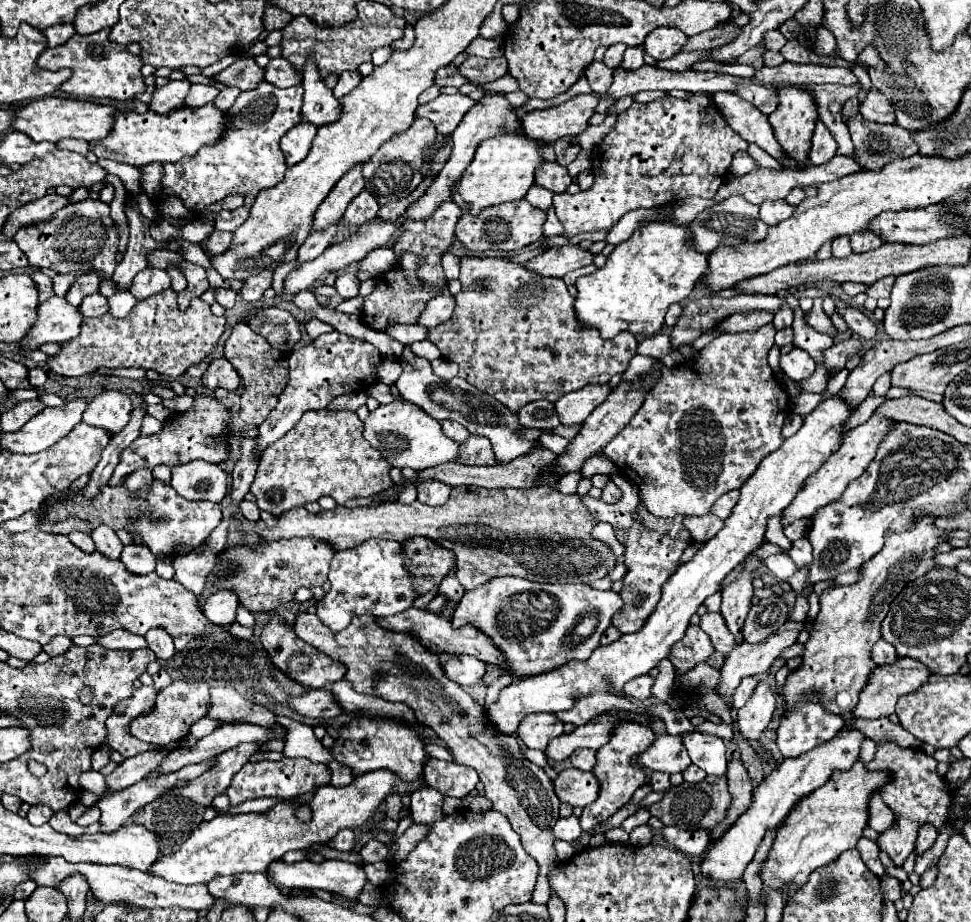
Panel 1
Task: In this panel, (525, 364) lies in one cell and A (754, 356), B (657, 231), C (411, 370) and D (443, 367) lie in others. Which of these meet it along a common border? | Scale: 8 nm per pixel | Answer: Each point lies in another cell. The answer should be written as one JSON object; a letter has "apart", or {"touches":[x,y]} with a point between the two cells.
{"A":{"touches":[628,363]},"B":{"touches":[595,327]},"C":{"touches":[487,393]},"D":{"touches":[452,361]}}

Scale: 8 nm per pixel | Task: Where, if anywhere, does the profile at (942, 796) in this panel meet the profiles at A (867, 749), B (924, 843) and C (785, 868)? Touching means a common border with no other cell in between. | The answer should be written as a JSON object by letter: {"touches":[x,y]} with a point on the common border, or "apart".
{"A":{"touches":[873,755]},"B":{"touches":[918,829]},"C":{"touches":[881,770]}}

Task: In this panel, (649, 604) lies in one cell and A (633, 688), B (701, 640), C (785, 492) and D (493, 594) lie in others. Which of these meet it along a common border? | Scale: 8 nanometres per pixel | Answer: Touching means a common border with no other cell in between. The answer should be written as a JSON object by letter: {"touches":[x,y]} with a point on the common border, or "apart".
{"A":"apart","B":"apart","C":{"touches":[656,605]},"D":{"touches":[620,609]}}

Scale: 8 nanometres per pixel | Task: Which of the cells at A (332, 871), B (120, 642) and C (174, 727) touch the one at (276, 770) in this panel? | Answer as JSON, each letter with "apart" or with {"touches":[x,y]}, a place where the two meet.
{"A":"apart","B":"apart","C":"apart"}

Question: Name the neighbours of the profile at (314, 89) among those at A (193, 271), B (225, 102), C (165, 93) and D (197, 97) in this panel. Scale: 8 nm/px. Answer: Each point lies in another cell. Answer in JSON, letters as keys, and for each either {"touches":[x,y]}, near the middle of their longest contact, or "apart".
{"A":"apart","B":"apart","C":"apart","D":"apart"}

